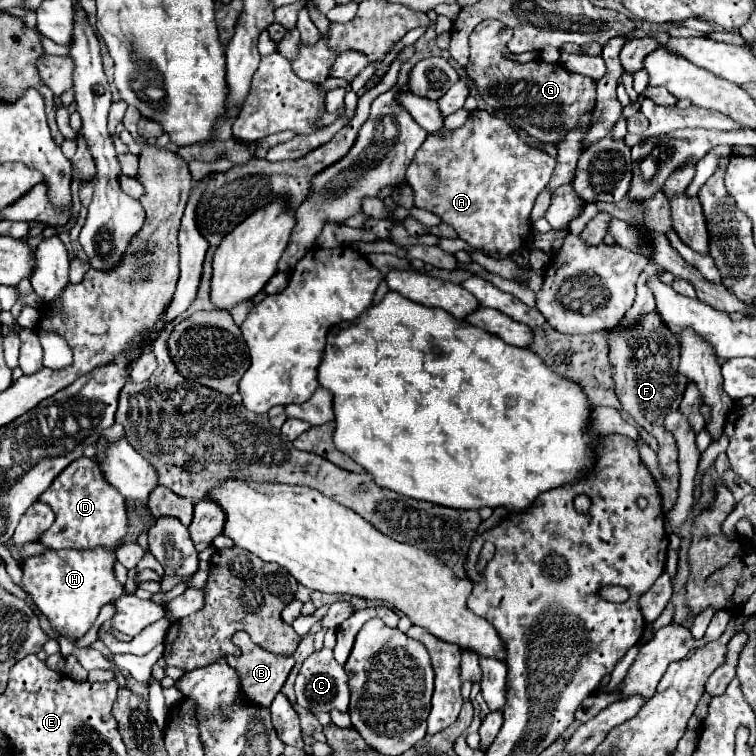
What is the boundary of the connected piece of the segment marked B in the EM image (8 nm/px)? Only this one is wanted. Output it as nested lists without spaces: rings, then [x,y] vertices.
[[[235,633],[235,635],[233,635],[233,643],[239,645],[243,653],[241,653],[239,657],[233,657],[233,655],[231,655],[227,661],[239,671],[241,689],[243,689],[245,697],[247,697],[249,701],[257,703],[257,705],[269,707],[271,701],[273,701],[273,697],[281,691],[281,687],[283,687],[283,683],[285,683],[285,679],[287,679],[287,675],[289,675],[289,671],[291,671],[291,667],[295,665],[295,657],[293,657],[293,655],[285,657],[285,655],[269,653],[267,649],[261,649],[259,645],[255,645],[255,643],[249,639],[247,633]]]

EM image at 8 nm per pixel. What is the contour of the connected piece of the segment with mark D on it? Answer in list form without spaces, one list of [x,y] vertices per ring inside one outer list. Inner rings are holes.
[[[81,457],[53,481],[53,485],[41,493],[39,501],[47,503],[55,513],[55,523],[39,539],[47,549],[95,549],[109,547],[117,549],[127,533],[125,499],[101,473],[95,459]]]

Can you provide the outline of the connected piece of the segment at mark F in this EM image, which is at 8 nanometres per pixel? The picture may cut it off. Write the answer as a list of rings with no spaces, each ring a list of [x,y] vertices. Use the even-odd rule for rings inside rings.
[[[649,313],[645,319],[641,319],[639,325],[635,325],[635,329],[623,335],[611,333],[609,345],[611,345],[609,357],[613,365],[615,393],[621,401],[623,411],[627,411],[647,433],[651,433],[659,441],[659,451],[657,451],[659,465],[665,475],[665,479],[659,481],[659,491],[661,491],[663,512],[667,513],[678,497],[679,463],[677,463],[677,443],[673,435],[663,429],[663,419],[679,407],[683,391],[687,387],[687,377],[677,371],[679,341],[661,323],[657,313]]]

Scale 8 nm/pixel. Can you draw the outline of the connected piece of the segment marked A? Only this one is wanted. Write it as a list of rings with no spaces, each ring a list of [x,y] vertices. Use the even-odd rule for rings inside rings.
[[[473,109],[463,127],[425,139],[409,165],[407,183],[415,191],[415,207],[439,215],[471,247],[505,259],[525,247],[521,235],[528,239],[531,233],[533,203],[549,183],[553,165],[555,159],[525,145],[507,119]]]

